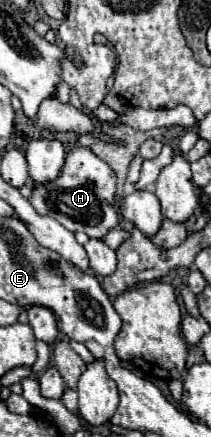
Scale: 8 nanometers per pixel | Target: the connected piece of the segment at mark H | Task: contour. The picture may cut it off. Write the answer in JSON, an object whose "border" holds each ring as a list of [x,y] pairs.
{"border":[[[73,146],[67,154],[63,172],[57,180],[35,186],[29,200],[39,214],[51,216],[61,222],[69,232],[85,232],[89,238],[103,238],[111,228],[119,224],[115,210],[115,174],[99,160],[89,148]]]}

